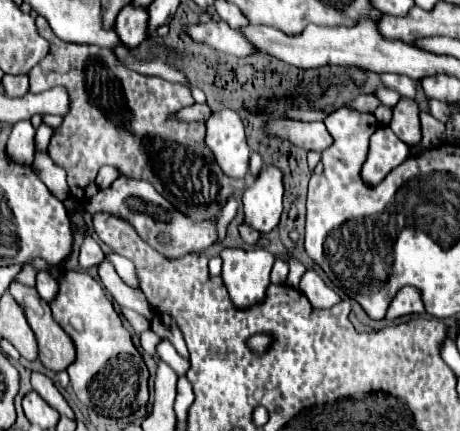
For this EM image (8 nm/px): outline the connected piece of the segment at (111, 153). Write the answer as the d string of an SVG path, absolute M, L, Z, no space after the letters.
M36 17L36 27L50 41L50 51L30 71L30 91L42 93L58 85L68 91L70 109L52 133L48 155L66 171L72 199L84 203L98 191L94 179L102 165L116 167L124 177L152 183L194 223L220 217L228 197L244 191L244 179L226 177L206 149L204 123L182 123L170 117L180 107L194 103L186 85L140 75L124 67L106 47L60 41L44 17Z

